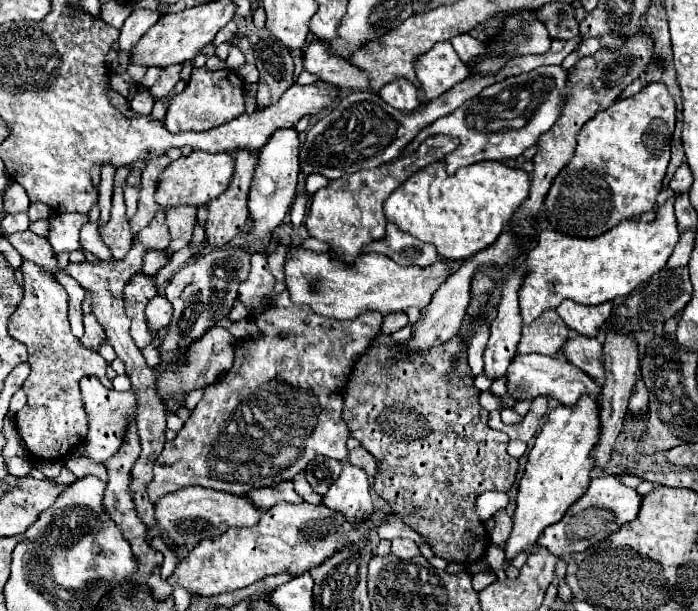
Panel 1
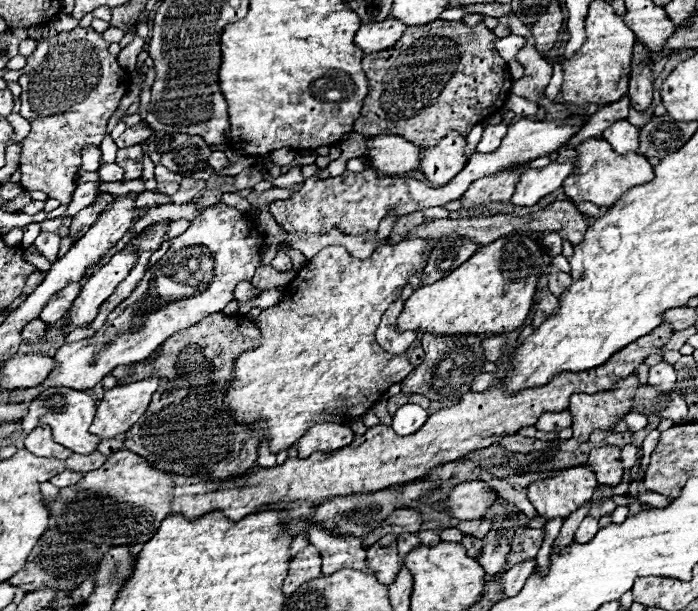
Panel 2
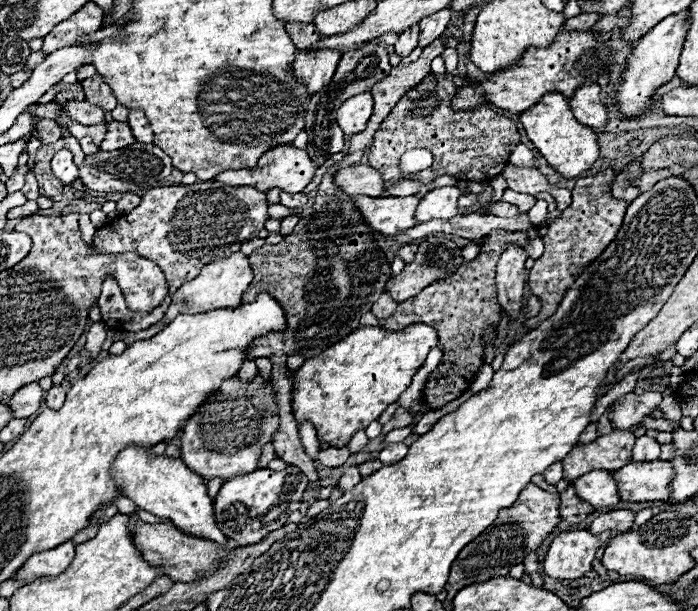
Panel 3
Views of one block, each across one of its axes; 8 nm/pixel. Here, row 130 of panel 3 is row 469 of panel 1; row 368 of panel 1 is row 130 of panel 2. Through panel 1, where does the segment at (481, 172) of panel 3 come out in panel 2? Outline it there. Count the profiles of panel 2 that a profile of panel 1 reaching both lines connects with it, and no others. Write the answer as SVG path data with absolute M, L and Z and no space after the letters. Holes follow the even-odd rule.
M436 20L424 26L408 26L400 42L388 50L372 52L362 58L362 70L368 80L368 96L360 118L354 122L354 132L370 138L380 134L404 136L420 148L436 146L444 134L456 130L466 136L474 124L496 114L508 100L512 76L506 62L494 50L498 38L484 24L466 26L462 22Z

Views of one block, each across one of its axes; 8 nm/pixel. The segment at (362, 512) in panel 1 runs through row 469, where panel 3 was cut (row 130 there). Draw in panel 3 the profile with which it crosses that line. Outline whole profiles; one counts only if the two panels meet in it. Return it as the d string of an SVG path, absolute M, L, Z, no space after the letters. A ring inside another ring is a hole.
M360 92L356 96L350 96L336 112L336 122L340 124L344 134L352 136L352 134L364 130L364 126L370 120L372 106L374 106L374 102L372 102L370 92Z

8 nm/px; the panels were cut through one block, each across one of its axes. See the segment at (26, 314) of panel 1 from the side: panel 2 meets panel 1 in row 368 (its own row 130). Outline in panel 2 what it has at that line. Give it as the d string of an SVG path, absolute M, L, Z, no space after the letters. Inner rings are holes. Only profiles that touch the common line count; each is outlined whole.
M74 28L70 32L60 32L48 40L40 40L36 50L28 56L28 64L18 78L22 86L22 108L20 114L30 122L30 134L20 142L20 186L28 192L42 190L48 196L68 204L72 200L72 190L76 190L76 174L82 166L84 146L98 146L106 136L106 124L116 112L122 96L130 88L130 76L118 66L116 56L108 52L110 42L92 28Z

